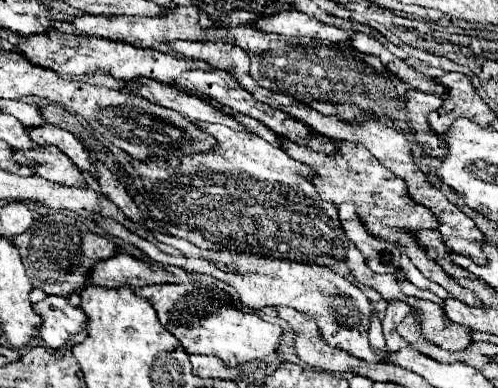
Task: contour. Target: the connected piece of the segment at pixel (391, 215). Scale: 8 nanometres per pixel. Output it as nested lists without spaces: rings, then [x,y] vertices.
[[[282,139],[282,149],[296,161],[308,165],[314,171],[314,187],[320,195],[320,199],[324,199],[326,203],[344,203],[350,201],[356,207],[356,215],[358,219],[364,223],[364,227],[368,229],[370,235],[384,239],[386,243],[398,243],[404,247],[404,253],[408,255],[408,259],[412,259],[414,267],[426,275],[426,279],[438,283],[440,287],[444,287],[450,297],[464,301],[468,305],[482,305],[476,301],[476,295],[470,293],[468,289],[462,289],[454,279],[450,279],[448,275],[444,275],[444,271],[428,257],[428,253],[414,241],[414,237],[410,233],[404,233],[402,229],[436,229],[438,221],[436,217],[422,205],[414,203],[408,197],[408,191],[404,187],[404,181],[398,179],[396,175],[392,175],[388,169],[380,167],[380,163],[372,157],[372,153],[368,149],[364,149],[360,143],[352,143],[352,141],[332,141],[336,151],[332,155],[320,153],[320,151],[312,151],[310,147],[292,143]]]

